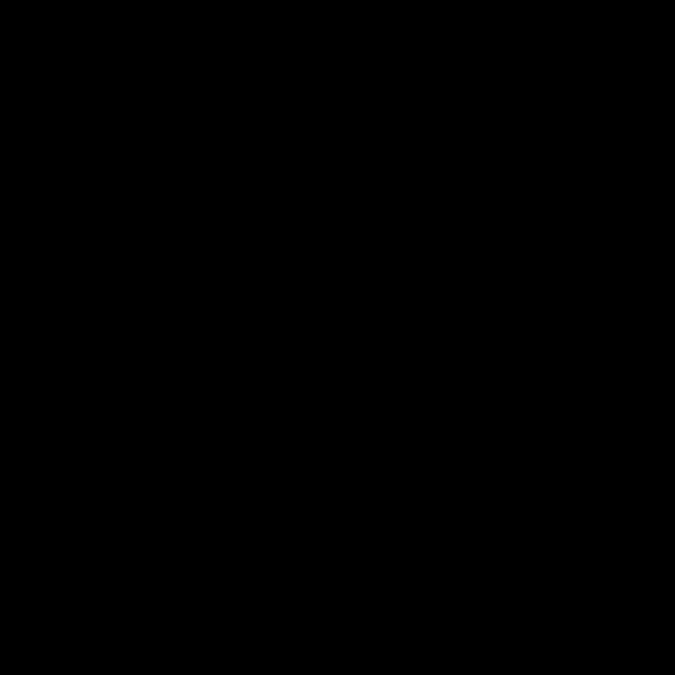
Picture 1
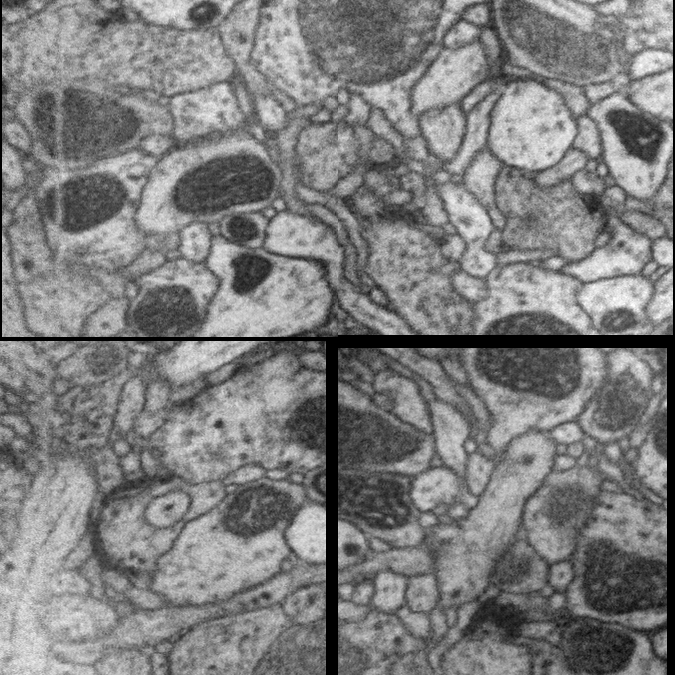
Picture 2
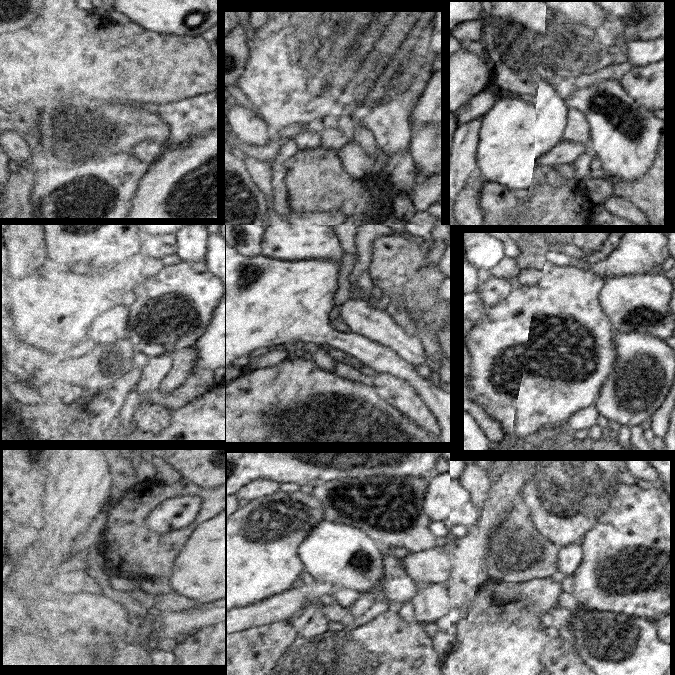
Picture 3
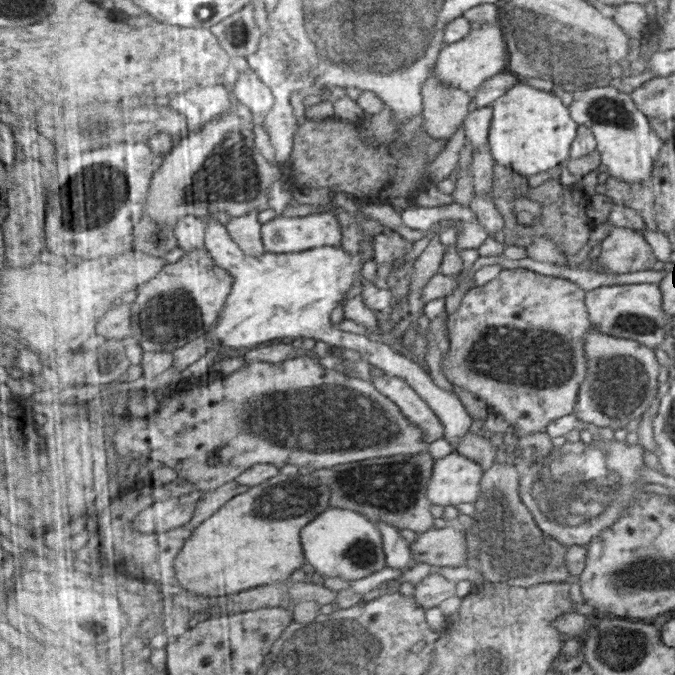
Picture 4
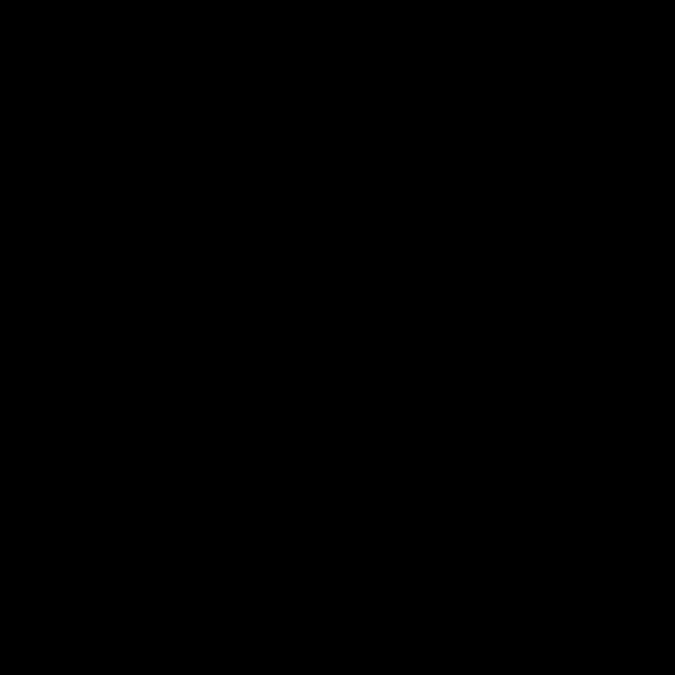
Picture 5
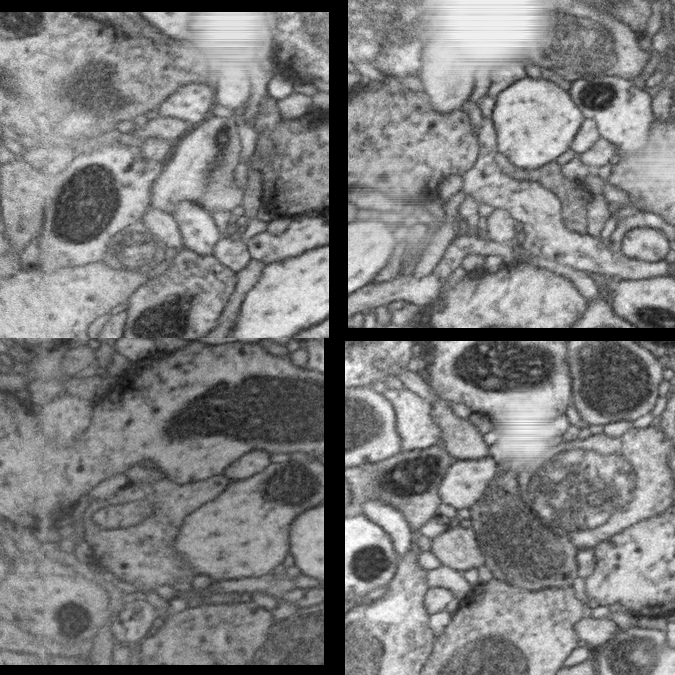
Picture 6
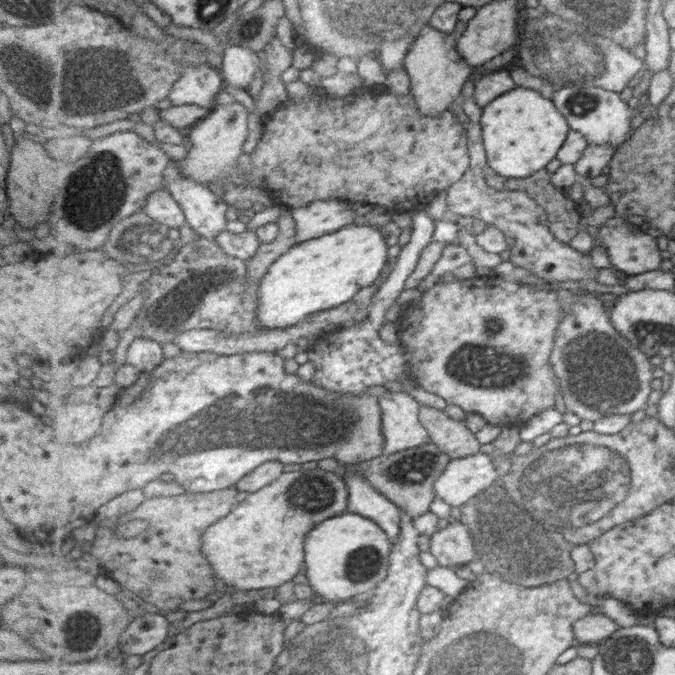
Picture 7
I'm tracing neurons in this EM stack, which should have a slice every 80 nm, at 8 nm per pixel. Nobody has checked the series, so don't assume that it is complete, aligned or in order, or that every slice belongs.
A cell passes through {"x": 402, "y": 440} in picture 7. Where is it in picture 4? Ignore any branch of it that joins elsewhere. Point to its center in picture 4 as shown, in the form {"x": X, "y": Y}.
{"x": 412, "y": 405}

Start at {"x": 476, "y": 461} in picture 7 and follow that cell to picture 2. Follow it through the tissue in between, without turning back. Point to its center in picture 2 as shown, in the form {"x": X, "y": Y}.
{"x": 437, "y": 486}

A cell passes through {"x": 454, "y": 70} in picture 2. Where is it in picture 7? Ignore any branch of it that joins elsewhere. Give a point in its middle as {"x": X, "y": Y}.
{"x": 495, "y": 29}

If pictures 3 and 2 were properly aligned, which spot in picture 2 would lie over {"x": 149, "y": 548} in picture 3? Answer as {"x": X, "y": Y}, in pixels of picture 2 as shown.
{"x": 136, "y": 548}

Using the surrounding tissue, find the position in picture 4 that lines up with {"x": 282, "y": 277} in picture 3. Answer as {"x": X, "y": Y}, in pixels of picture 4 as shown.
{"x": 283, "y": 272}

